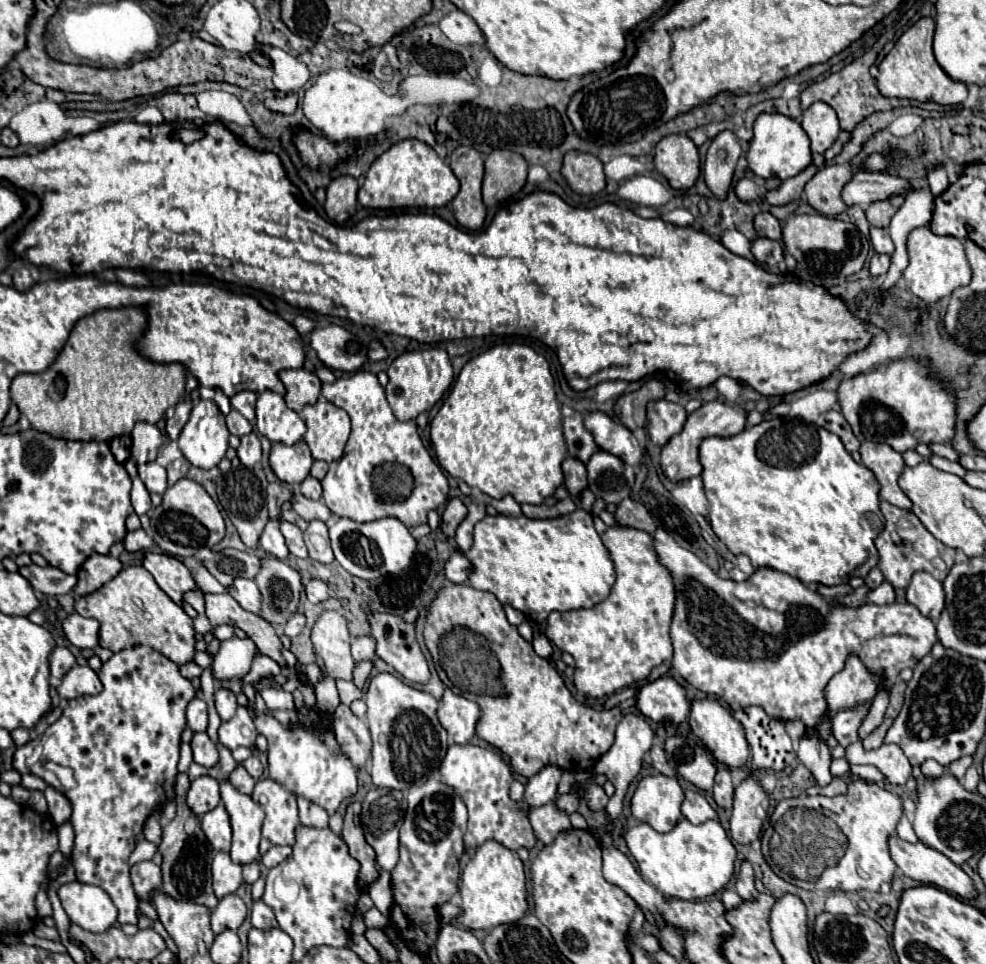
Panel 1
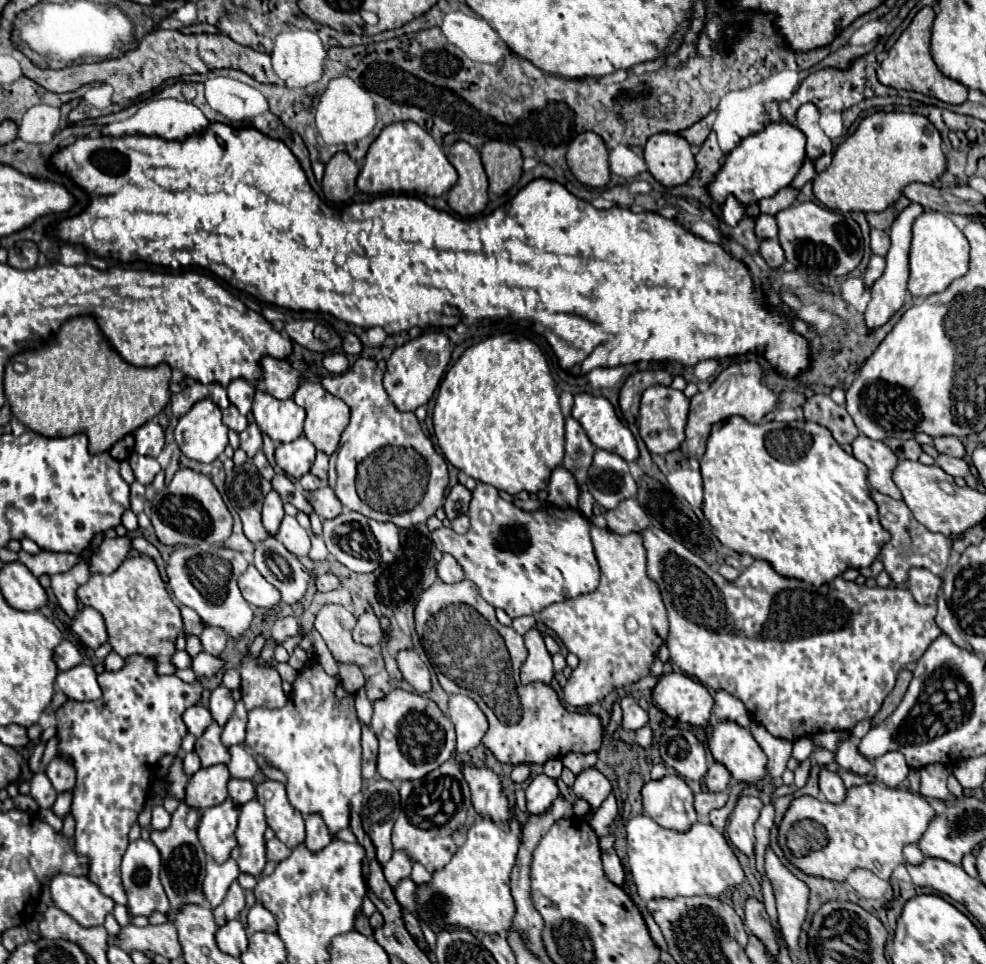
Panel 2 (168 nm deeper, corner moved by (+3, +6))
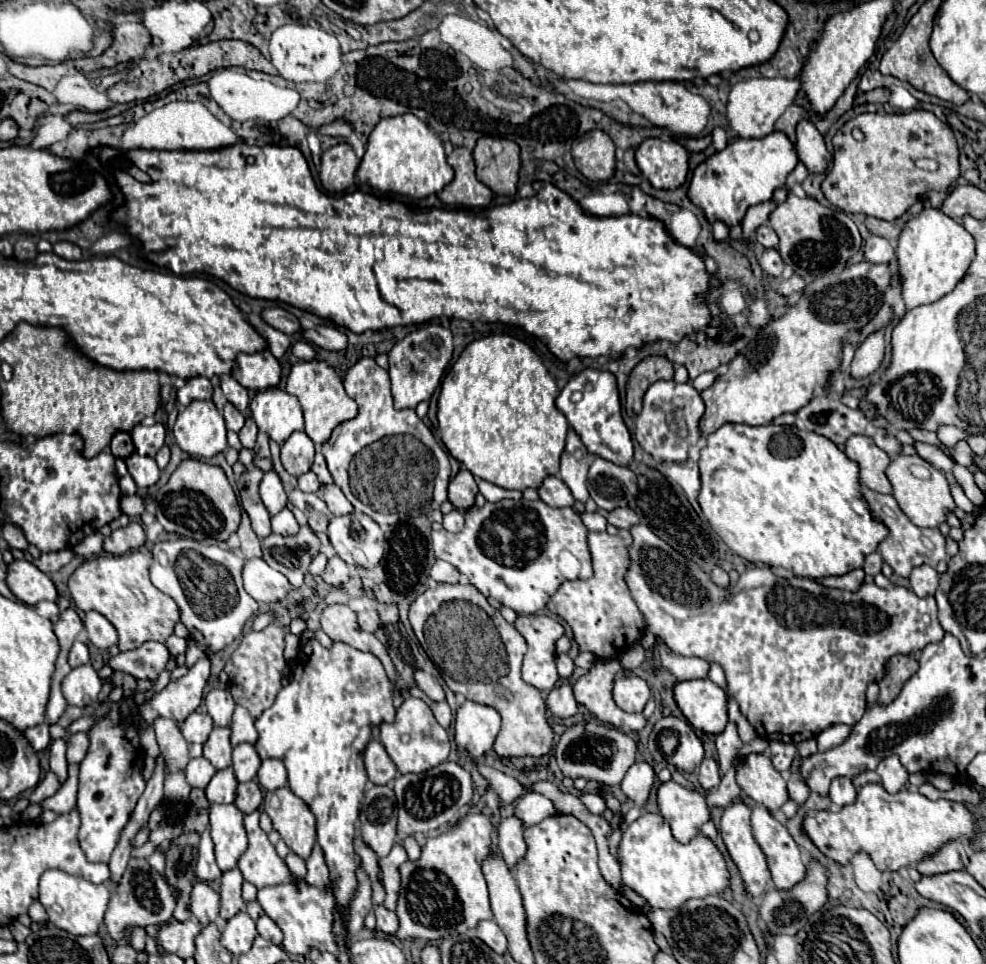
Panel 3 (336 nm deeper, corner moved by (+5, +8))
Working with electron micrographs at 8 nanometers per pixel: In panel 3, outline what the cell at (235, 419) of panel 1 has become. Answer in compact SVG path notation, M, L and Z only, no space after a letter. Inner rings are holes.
M232 404L224 406L224 420L226 420L226 428L234 432L240 432L240 428L244 426L244 416Z

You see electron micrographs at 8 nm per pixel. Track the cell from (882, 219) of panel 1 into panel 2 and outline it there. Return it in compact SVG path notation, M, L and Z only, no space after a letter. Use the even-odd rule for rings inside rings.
M892 204L892 206L888 206L884 212L868 212L868 214L866 214L866 220L868 220L868 224L870 224L872 228L888 230L896 214L898 214L898 208Z

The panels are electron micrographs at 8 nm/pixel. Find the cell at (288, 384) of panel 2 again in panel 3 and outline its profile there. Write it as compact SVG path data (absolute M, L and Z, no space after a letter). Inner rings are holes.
M270 350L238 354L232 376L238 378L238 382L242 382L248 390L266 390L280 382L280 364Z

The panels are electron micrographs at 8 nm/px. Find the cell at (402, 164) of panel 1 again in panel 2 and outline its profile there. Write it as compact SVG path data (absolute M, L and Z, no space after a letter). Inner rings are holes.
M396 122L386 126L368 148L364 166L356 180L359 191L366 194L397 192L439 197L448 192L458 180L454 166L434 138L414 122Z

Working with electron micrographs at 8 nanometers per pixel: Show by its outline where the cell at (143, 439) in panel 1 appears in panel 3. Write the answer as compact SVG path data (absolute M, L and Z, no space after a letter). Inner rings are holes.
M138 424L132 430L132 442L140 456L156 456L156 452L164 446L164 438L166 438L166 428L162 424L154 426Z

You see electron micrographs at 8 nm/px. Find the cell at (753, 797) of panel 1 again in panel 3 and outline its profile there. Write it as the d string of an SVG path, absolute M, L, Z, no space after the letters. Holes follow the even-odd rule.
M742 802L730 804L724 810L724 816L722 816L722 822L720 822L720 834L722 834L722 840L726 844L726 850L728 850L730 858L734 860L734 864L738 868L738 874L740 874L740 878L744 882L744 890L752 898L764 894L766 888L768 888L768 882L770 882L770 870L768 870L768 862L766 862L766 856L764 856L762 848L758 846L758 842L752 836L750 808L746 804L742 804Z

